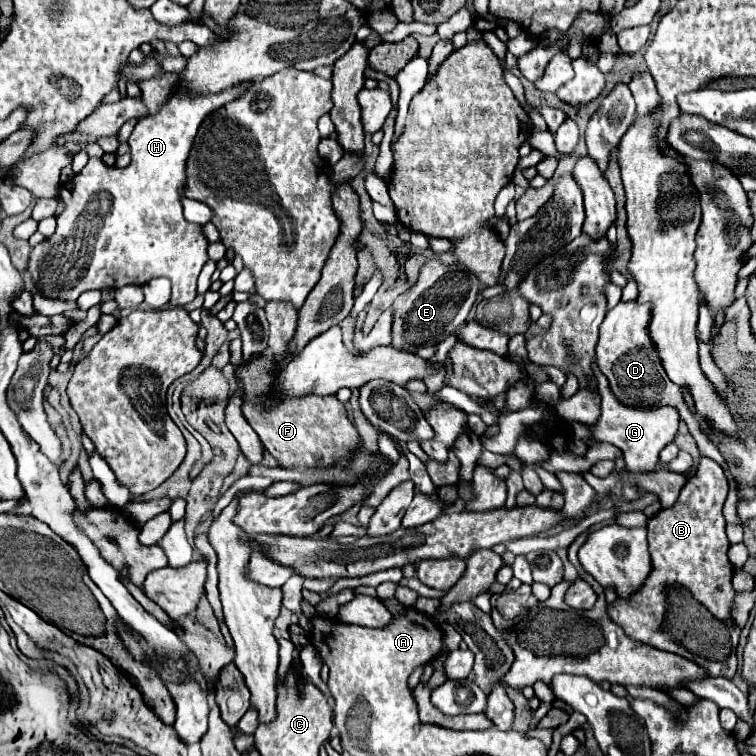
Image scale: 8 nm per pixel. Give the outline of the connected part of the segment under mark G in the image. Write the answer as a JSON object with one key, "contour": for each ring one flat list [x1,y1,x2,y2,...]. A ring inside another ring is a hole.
{"contour":[[596,362,593,363,595,371,597,371,597,379,599,379,599,393,601,393,601,417,595,423,597,429,593,429,593,437,613,443,617,445,623,455,625,455,625,469,635,471,635,473,643,473,643,471,655,471,657,463,659,463,659,451,673,441,675,433,677,433,677,425,679,425,679,411,675,407,629,407,621,401,617,401,617,397,613,395,609,381,605,379,605,375,597,369]]}

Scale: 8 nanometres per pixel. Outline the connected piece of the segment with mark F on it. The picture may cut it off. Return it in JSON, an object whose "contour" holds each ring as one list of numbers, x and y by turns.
{"contour":[[265,349,261,355,253,355,253,359,243,359,243,363,235,367,235,379,243,391,243,415,245,415,247,423,259,435,263,447,283,467,325,467,325,465,333,465,333,463,349,457,351,451,357,449,359,435,357,435,353,423,347,419,343,403,335,395,325,395,325,397,303,395,303,397,287,397,287,399,277,397,275,385,277,385,277,377,281,371,283,371,283,367,279,365,279,359,269,349]]}

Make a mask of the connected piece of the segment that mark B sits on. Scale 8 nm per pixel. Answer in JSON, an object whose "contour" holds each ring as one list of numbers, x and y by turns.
{"contour":[[701,457,699,461,699,467,695,471,695,475,685,483,685,487,681,489,681,495,677,499,677,503,671,507,671,509,663,509,659,511,647,525,647,541,649,541,649,553,651,553,651,573,649,577,645,579,645,583,641,585,641,589,633,591,629,597,617,597,615,603,607,605,607,611,609,611,609,619,613,619,613,623,617,623,625,635,629,635,631,639,635,641,641,641,645,645,653,645,657,649,663,649,663,651,669,651,669,653,677,653,685,659,693,659,697,665,705,667,705,671,711,675,711,677,727,677,731,679,737,671,737,657,735,657,735,649,737,649,737,641,739,641,739,633,741,629,737,625,733,625,733,617,729,615,729,611,733,611,733,595,735,595,735,589,731,585,731,577,735,573,735,567,729,563,729,557,727,557,727,549,729,549,729,539,727,539,727,533,725,533,725,517,721,513,723,509,723,503,727,499,727,491,729,491,729,481,721,469,721,465,709,457]]}

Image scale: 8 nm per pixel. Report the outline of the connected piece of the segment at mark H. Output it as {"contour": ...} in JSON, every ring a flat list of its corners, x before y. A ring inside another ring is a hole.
{"contour":[[237,83,237,87,231,87,229,91,219,91,217,95,201,95,201,99,189,99,189,95,181,95,181,91,177,91,159,109,157,115,145,117,135,125,129,137,129,145,133,145,133,159,125,169,109,167,99,157,91,157,81,173,77,173,69,183,61,185,59,197,65,207,63,213,59,213,57,217,57,231,49,239,39,243,29,257,27,271,39,293,61,301,75,301,79,293,89,289,119,289,123,285,143,285,153,277,167,277,173,285,173,307,191,303,197,295,197,277,209,259,209,241,203,235,201,225,189,223,183,217,181,189,187,183,185,169,189,151,205,115,233,99,239,99,241,93,245,93,245,89,249,89,251,85,253,83],[67,253,69,257,77,255,77,259,73,259,73,263,69,261,69,265,79,265,83,271,81,275,67,275]]}

